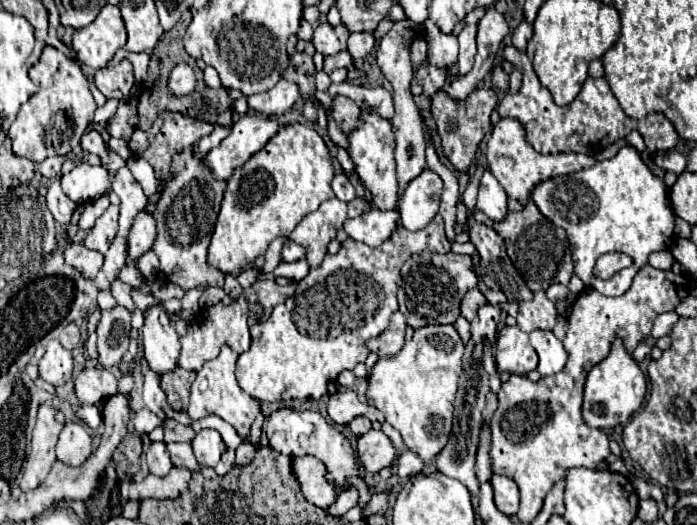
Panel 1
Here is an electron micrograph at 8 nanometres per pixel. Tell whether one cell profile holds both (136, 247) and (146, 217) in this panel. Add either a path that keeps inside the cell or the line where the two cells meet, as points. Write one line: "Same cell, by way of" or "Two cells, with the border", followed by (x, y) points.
Same cell, by way of (132, 246)

